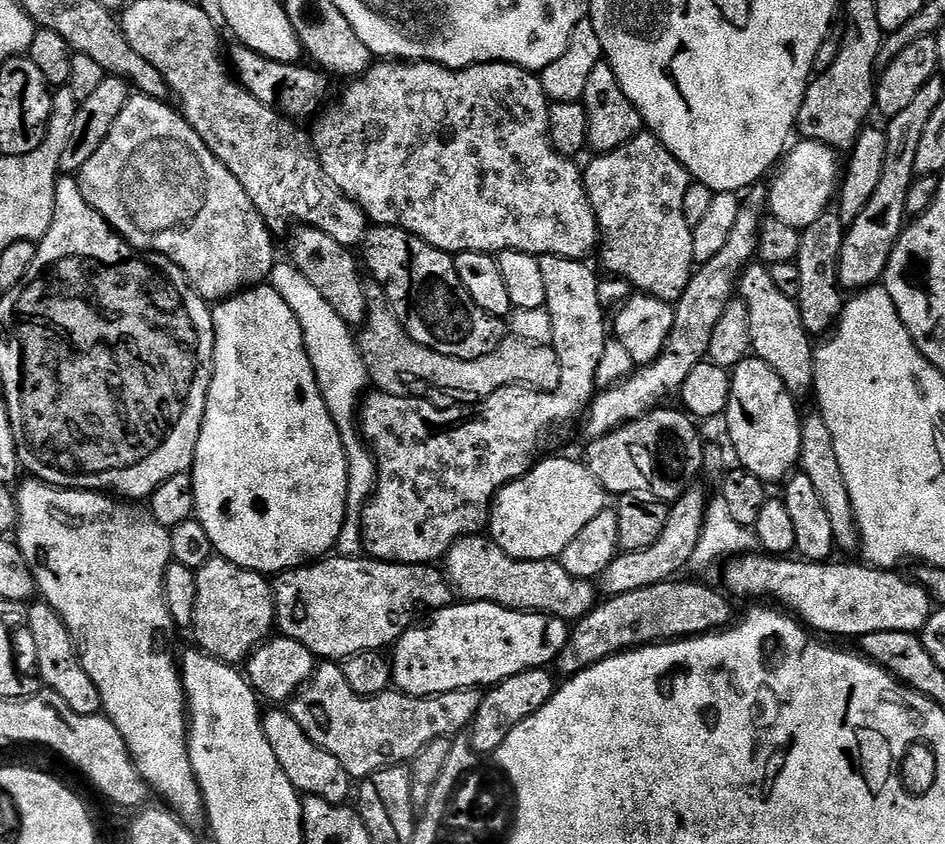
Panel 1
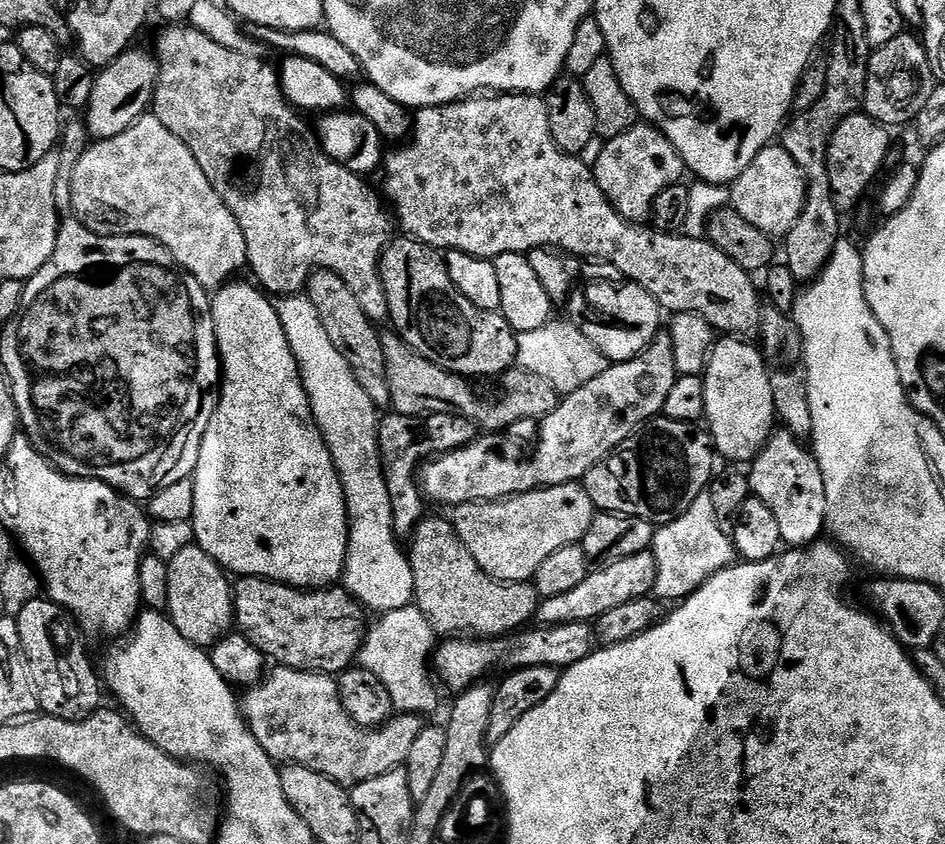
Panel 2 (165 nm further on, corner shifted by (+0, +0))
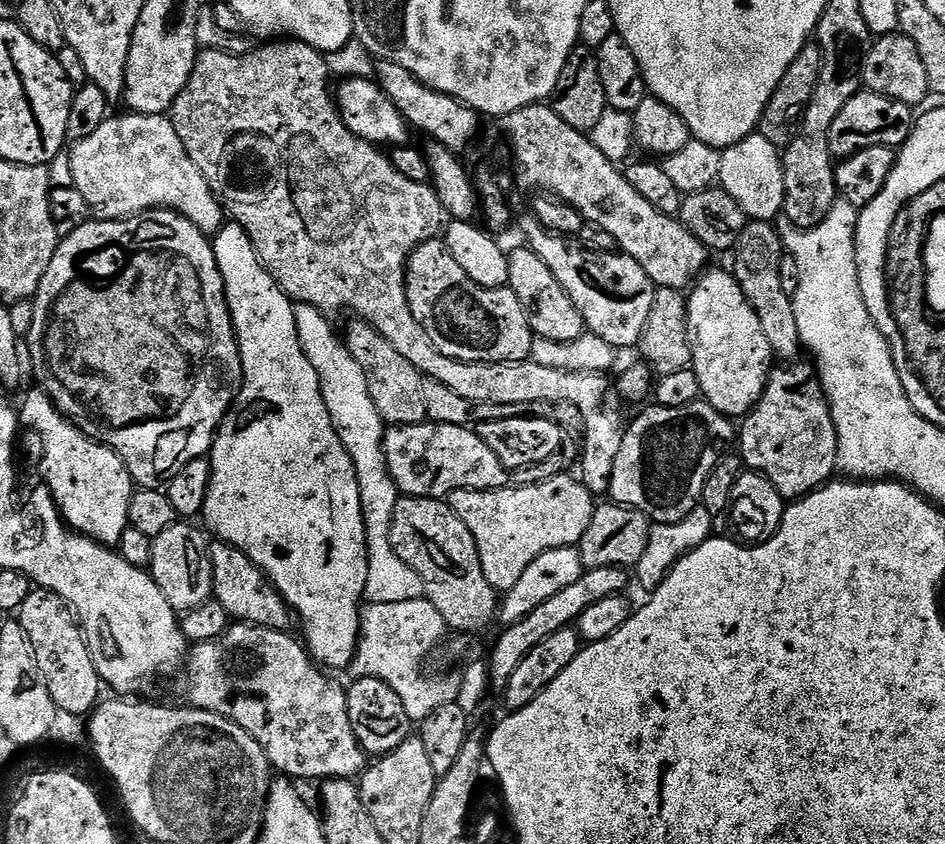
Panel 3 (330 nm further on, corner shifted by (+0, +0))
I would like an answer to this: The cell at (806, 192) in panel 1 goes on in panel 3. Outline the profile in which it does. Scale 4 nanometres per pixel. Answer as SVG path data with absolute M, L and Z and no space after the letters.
M753 134L747 136L742 142L723 149L720 152L720 158L721 172L718 181L719 187L724 188L726 194L730 194L730 198L734 198L734 202L738 202L738 206L742 206L742 210L749 221L775 221L784 210L784 161L781 149L776 148L770 142L766 142L764 136Z

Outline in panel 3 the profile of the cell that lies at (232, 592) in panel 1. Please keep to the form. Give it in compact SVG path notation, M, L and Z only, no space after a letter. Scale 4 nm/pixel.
M192 522L171 524L152 542L152 563L150 571L158 590L166 594L166 602L177 612L183 614L213 599L212 595L212 557L210 540L203 531L199 532Z

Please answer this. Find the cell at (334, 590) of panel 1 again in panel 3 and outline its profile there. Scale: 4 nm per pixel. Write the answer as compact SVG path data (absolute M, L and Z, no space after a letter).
M216 542L211 545L212 557L212 595L224 607L233 621L242 624L256 624L259 628L270 628L273 632L283 632L289 626L288 616L290 609L288 603L276 591L275 586L268 581L264 571L242 550L233 544Z

